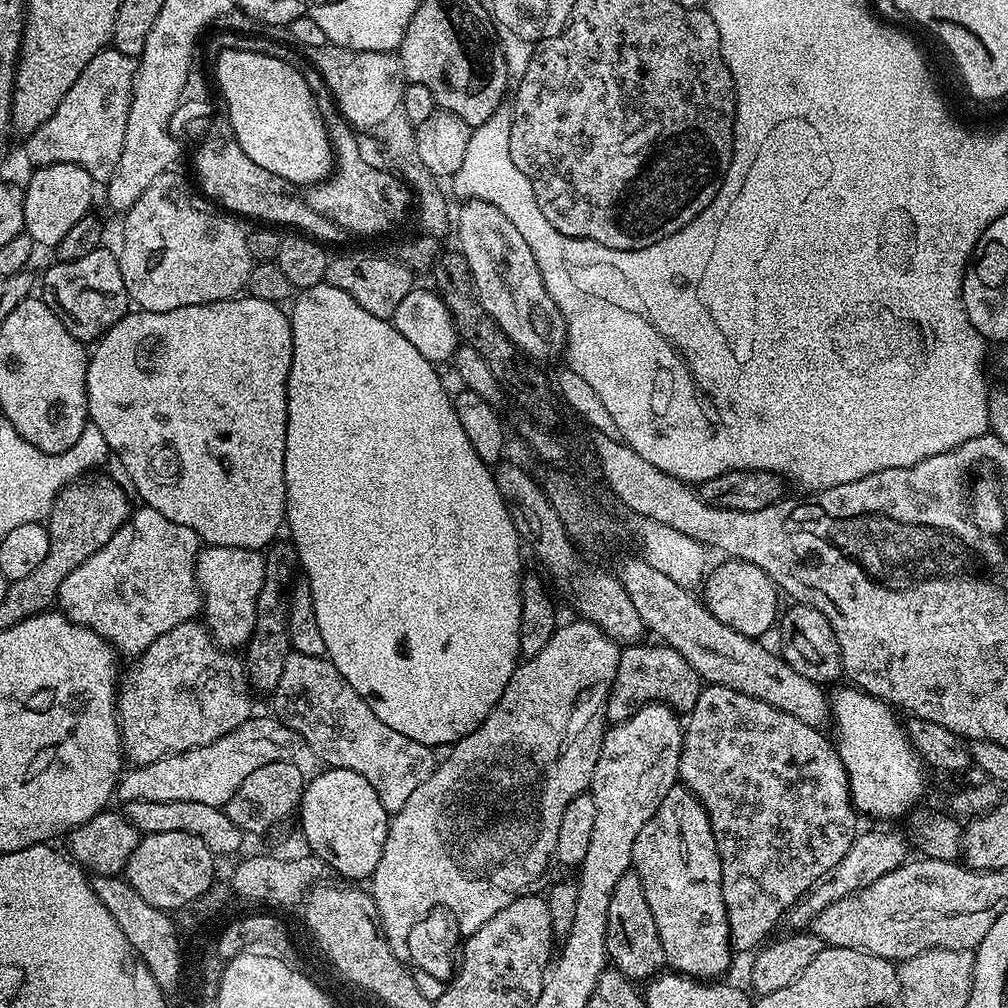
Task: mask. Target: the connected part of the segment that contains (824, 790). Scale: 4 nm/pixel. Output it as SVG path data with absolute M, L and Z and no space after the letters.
M708 684L701 687L698 702L694 702L692 711L687 713L686 727L684 730L684 745L680 755L679 779L683 787L687 788L699 798L701 806L706 810L708 821L714 834L714 842L718 850L718 858L722 866L722 898L726 906L728 919L728 939L732 945L733 953L751 953L759 949L769 939L767 937L776 928L779 920L783 921L788 911L807 896L821 880L825 879L846 858L846 850L857 838L858 827L856 819L858 813L852 807L852 795L848 789L848 775L842 766L840 756L836 753L836 745L831 739L823 736L820 728L811 728L806 722L762 702L758 698L750 698L738 690L730 690L726 686Z

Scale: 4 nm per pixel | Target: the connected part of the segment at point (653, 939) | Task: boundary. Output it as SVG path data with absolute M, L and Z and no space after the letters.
M634 870L618 878L618 886L610 894L608 907L608 959L633 982L647 982L665 967L662 942L658 938L658 926L654 926L654 914L650 914L650 902L642 890L642 882Z

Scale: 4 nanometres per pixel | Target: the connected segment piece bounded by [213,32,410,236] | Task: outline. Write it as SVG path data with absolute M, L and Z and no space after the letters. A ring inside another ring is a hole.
M221 32L214 40L215 51L226 49L246 50L254 54L266 54L294 66L294 70L302 74L306 84L314 94L316 104L320 107L320 117L324 119L324 125L328 131L328 141L332 144L334 167L327 180L315 185L314 190L307 193L306 199L310 210L330 218L345 233L356 236L380 236L388 232L404 215L410 212L410 189L399 175L391 171L379 172L370 161L364 157L360 149L361 137L355 128L340 115L336 100L330 94L322 74L318 74L317 68L311 61L297 49L287 43L279 44L276 40L267 40L264 36L248 36L243 33ZM392 175L392 176L391 176ZM409 196L409 204L408 204Z

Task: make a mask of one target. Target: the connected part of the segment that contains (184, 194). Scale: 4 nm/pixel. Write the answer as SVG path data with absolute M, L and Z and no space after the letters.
M176 171L158 174L158 178L146 186L142 198L138 198L123 217L124 241L118 247L122 282L126 282L129 301L146 312L165 312L178 310L178 306L231 300L247 285L254 263L246 246L245 233L236 232L237 221L227 211L218 210L213 201L197 191L190 180L188 185L187 178Z

